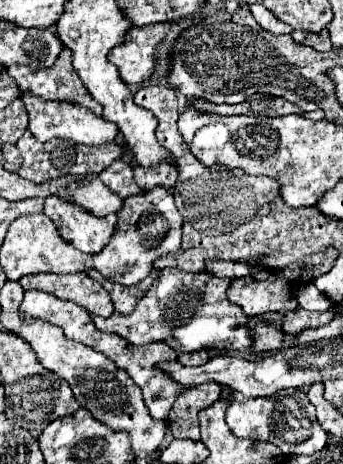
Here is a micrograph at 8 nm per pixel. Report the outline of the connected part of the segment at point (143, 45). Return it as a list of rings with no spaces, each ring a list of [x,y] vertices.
[[[151,24],[131,28],[127,40],[109,52],[109,62],[119,68],[125,84],[143,84],[153,74],[155,48],[171,24]]]

